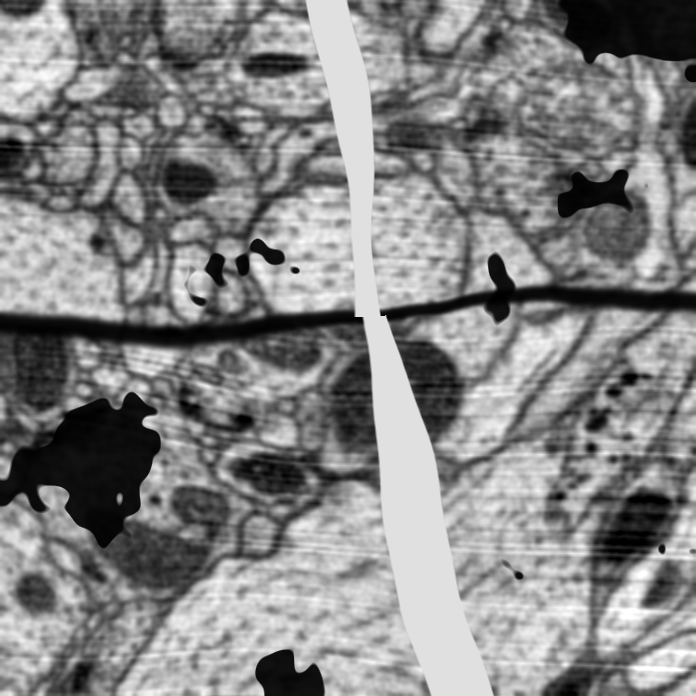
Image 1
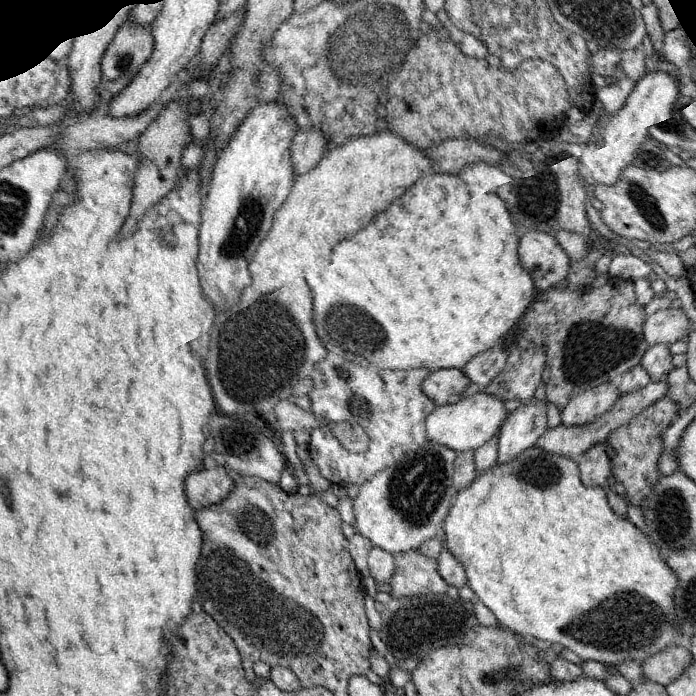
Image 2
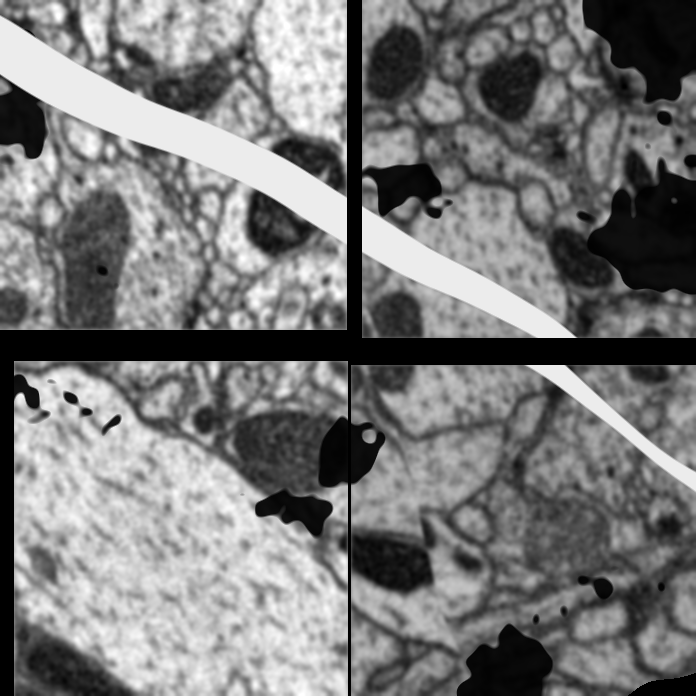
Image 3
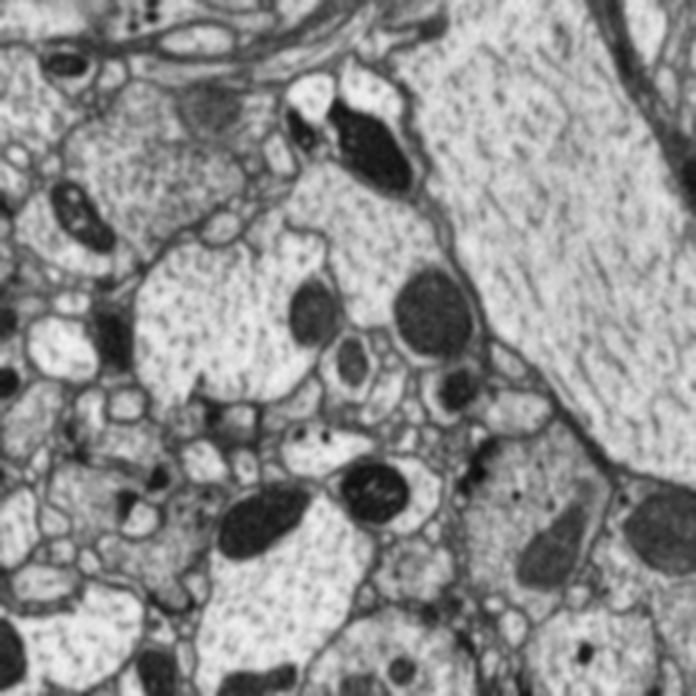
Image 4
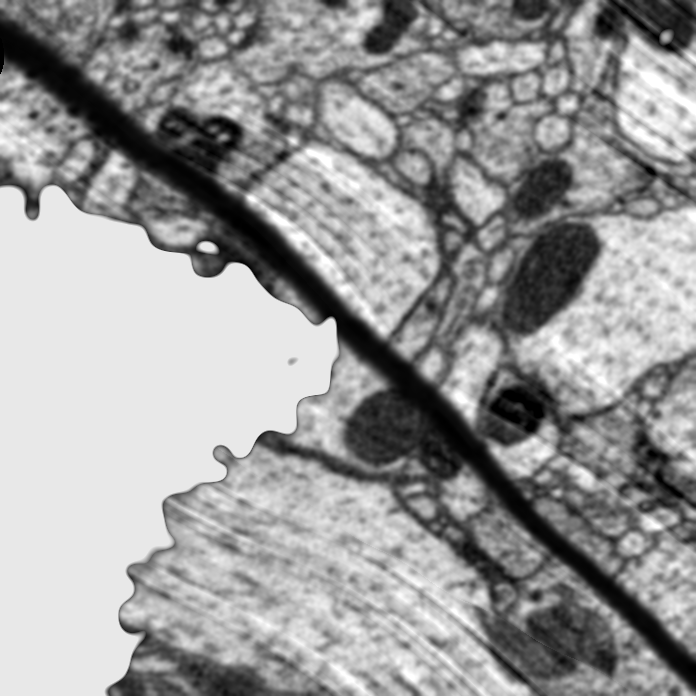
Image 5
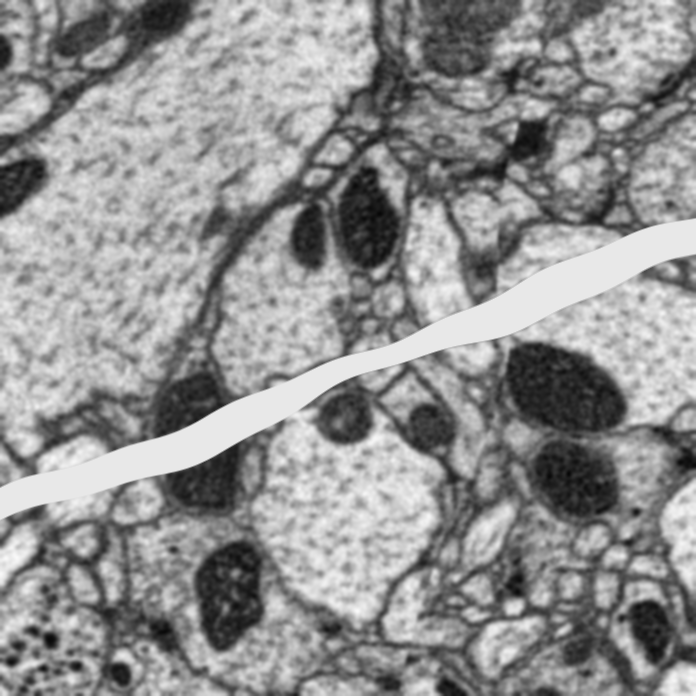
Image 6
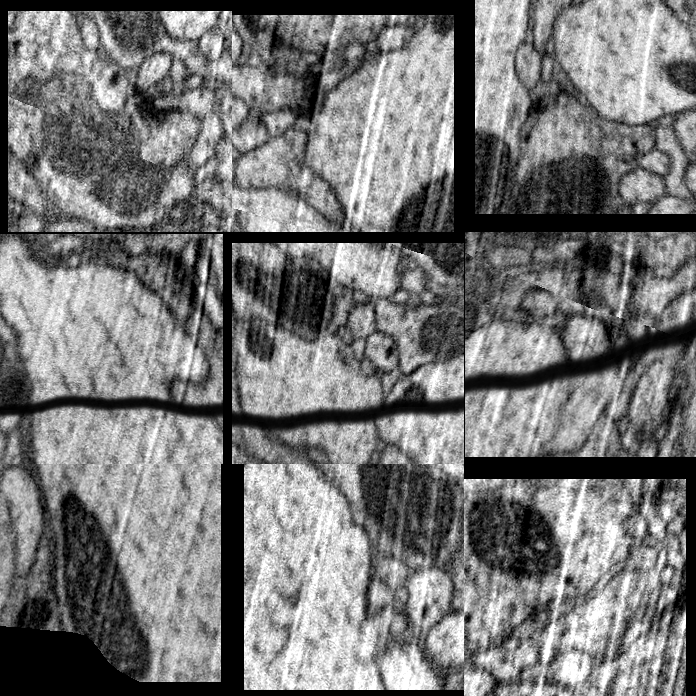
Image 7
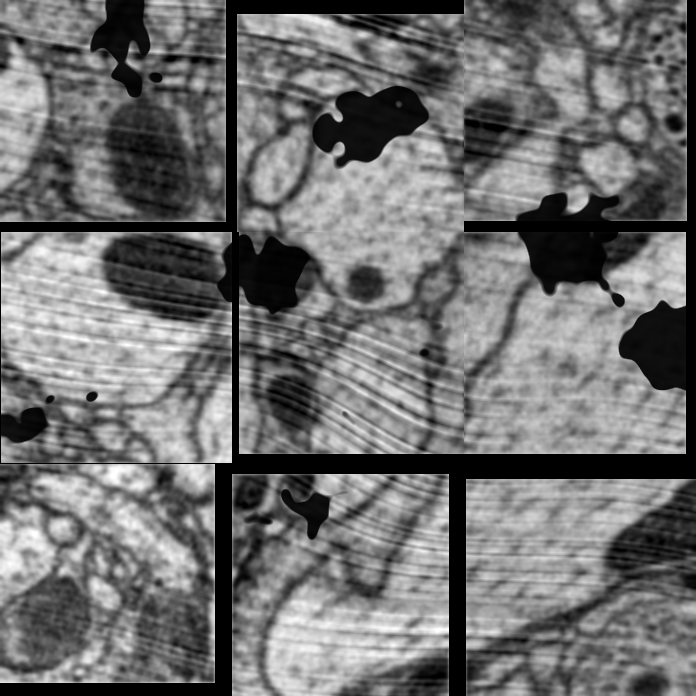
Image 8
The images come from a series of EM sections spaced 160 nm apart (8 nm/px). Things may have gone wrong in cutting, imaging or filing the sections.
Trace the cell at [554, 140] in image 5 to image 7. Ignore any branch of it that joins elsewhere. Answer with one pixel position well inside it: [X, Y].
[642, 186]

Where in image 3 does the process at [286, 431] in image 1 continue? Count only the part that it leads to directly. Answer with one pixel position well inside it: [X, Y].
[296, 365]

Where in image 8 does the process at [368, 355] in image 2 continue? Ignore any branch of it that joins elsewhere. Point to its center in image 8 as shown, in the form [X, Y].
[378, 225]

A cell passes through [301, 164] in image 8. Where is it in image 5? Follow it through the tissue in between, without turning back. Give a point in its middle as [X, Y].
[360, 128]

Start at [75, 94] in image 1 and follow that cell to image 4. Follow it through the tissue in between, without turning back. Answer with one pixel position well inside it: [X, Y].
[19, 529]

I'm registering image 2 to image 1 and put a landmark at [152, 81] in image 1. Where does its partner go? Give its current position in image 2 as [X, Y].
[694, 320]

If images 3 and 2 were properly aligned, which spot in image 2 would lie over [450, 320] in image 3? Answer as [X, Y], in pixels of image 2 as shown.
[403, 295]

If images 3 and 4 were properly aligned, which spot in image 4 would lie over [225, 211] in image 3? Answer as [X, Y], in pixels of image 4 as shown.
[414, 518]

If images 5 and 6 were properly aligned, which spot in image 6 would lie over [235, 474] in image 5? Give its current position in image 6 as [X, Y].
[212, 227]

